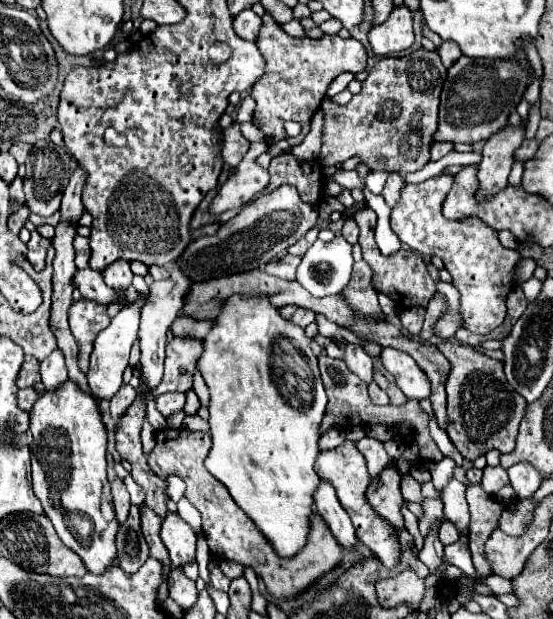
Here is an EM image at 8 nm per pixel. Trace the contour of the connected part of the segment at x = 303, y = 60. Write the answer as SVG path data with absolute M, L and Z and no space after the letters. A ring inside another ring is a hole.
M263 16L263 28L257 38L257 48L265 58L265 72L253 84L251 96L257 106L253 112L253 124L273 142L287 140L291 146L303 142L309 132L309 122L313 114L319 110L321 100L327 94L329 84L343 72L363 72L367 66L365 46L355 38L339 38L339 36L323 36L316 40L297 40L285 34L271 16ZM287 120L295 120L303 126L303 132L297 138L289 138L285 134L283 124Z

